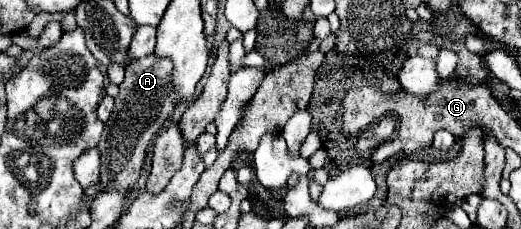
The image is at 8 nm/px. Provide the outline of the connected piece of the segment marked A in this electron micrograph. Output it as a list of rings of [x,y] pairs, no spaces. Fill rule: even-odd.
[[[156,53],[146,55],[144,59],[136,59],[126,65],[126,77],[120,83],[120,93],[114,99],[114,109],[106,127],[102,131],[102,139],[98,143],[102,155],[102,173],[100,181],[106,189],[116,191],[132,191],[138,175],[142,171],[146,149],[152,137],[164,127],[178,105],[178,93],[172,89],[172,61],[158,59]]]

